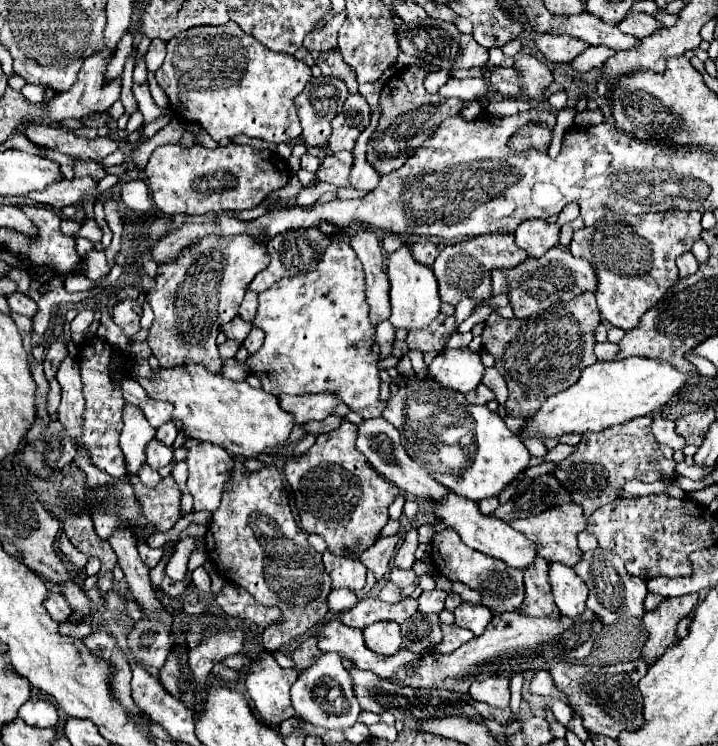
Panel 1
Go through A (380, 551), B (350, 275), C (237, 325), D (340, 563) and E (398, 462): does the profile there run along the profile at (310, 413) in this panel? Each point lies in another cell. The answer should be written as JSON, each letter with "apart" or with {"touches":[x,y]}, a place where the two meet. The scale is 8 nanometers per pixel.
{"A":"apart","B":{"touches":[311,393]},"C":"apart","D":"apart","E":"apart"}

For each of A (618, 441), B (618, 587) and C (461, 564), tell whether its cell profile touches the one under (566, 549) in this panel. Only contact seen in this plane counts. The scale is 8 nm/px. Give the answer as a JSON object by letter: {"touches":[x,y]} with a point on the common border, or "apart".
{"A":{"touches":[581,507]},"B":{"touches":[578,560]},"C":"apart"}

